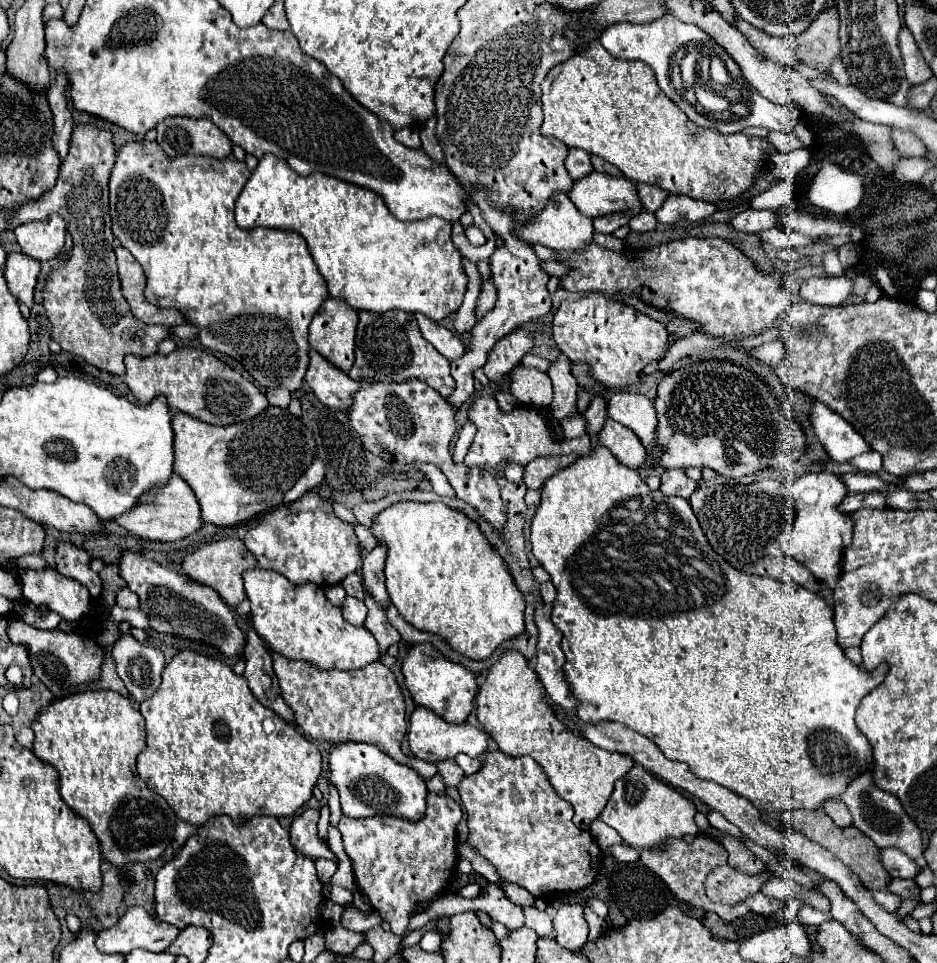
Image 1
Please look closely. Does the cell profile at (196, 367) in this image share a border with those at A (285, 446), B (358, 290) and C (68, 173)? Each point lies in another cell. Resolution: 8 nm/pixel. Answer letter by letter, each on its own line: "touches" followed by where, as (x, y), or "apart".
A: touches (218, 424)
B: apart
C: touches (134, 355)

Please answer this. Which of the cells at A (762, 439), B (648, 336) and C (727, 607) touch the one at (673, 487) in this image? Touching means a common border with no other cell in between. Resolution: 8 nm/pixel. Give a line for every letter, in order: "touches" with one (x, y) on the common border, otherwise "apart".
A: touches (675, 468)
B: apart
C: touches (671, 496)

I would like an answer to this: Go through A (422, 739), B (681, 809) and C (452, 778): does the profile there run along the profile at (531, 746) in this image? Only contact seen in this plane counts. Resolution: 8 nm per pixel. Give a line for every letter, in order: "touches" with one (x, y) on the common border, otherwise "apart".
A: touches (489, 734)
B: touches (613, 788)
C: apart

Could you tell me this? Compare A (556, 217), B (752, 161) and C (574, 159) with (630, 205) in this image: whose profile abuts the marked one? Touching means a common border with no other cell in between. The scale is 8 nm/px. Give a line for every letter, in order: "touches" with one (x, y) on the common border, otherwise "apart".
A: touches (576, 208)
B: touches (628, 177)
C: touches (584, 176)

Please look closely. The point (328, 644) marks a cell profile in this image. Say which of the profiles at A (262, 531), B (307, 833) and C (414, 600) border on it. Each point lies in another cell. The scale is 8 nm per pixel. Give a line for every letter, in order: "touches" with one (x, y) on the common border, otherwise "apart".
A: touches (288, 579)
B: apart
C: apart

